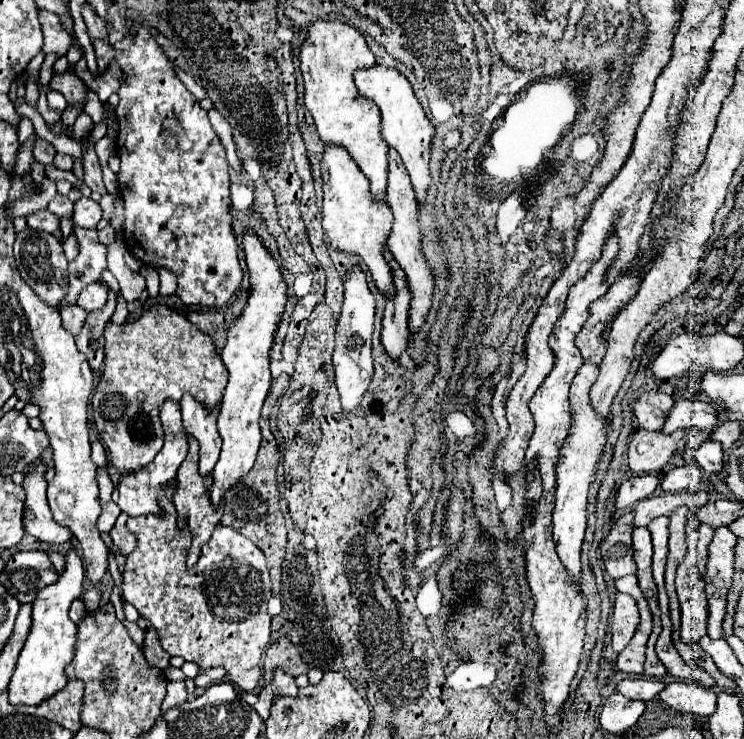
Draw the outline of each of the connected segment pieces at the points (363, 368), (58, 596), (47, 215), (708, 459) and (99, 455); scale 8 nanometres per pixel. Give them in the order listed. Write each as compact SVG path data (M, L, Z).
M355 268L345 280L345 300L341 308L341 318L335 334L335 352L333 352L333 368L335 368L335 386L339 392L339 400L345 412L355 412L367 392L373 376L373 358L371 358L371 336L375 324L375 298L369 292L365 274Z
M69 550L69 554L65 556L65 562L67 562L65 574L61 574L55 584L43 588L33 602L33 626L19 654L15 674L7 686L9 702L15 706L21 706L21 704L37 706L45 702L49 696L53 696L55 692L59 692L61 688L65 688L67 684L65 666L73 658L73 646L75 646L75 634L77 634L77 626L69 618L69 606L75 598L81 596L85 570L75 550Z
M43 208L27 216L27 225L30 229L53 234L55 230L59 230L59 218L53 216L53 212L49 212L47 208Z
M709 440L701 444L695 450L695 462L705 470L705 472L721 472L723 470L723 448L715 440Z
M95 441L91 444L91 448L93 448L93 460L97 462L98 467L106 467L107 466L107 452L106 448L100 441Z

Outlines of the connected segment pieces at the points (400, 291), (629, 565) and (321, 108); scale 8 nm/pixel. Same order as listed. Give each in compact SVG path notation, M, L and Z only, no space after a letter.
M401 272L395 274L395 284L397 284L397 296L387 300L387 304L385 304L381 342L383 342L389 358L399 362L401 354L407 352L407 344L409 344L409 338L411 338L409 328L407 328L411 294L409 294L409 288L407 288L407 280Z
M627 512L613 524L609 536L601 542L601 558L605 562L607 574L613 580L637 572L637 566L633 564L631 532L633 532L633 512Z
M317 20L309 26L309 34L299 52L299 62L305 82L305 106L315 118L317 132L323 144L345 148L371 182L373 194L379 200L385 200L389 148L383 144L383 138L379 134L381 114L371 100L357 98L357 86L353 82L355 70L373 68L377 64L373 52L365 44L365 38L361 36L361 32L343 22Z

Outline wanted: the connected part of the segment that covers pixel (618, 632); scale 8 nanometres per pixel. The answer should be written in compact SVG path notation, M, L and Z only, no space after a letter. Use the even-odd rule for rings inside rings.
M617 594L613 608L613 622L611 622L615 652L621 652L629 644L633 632L637 630L637 624L639 624L639 612L635 600L629 594Z

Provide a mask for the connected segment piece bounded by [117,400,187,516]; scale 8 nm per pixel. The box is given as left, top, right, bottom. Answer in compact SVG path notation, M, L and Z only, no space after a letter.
M167 400L161 408L161 422L163 422L163 430L165 430L165 446L161 448L161 452L155 456L155 460L145 466L139 472L133 474L123 474L121 482L119 482L119 508L121 512L125 512L127 516L149 516L149 514L157 514L163 516L163 508L159 506L159 496L161 492L175 480L177 476L177 468L181 466L181 460L185 460L185 452L187 452L187 432L181 424L181 412L179 412L179 404L173 400Z

